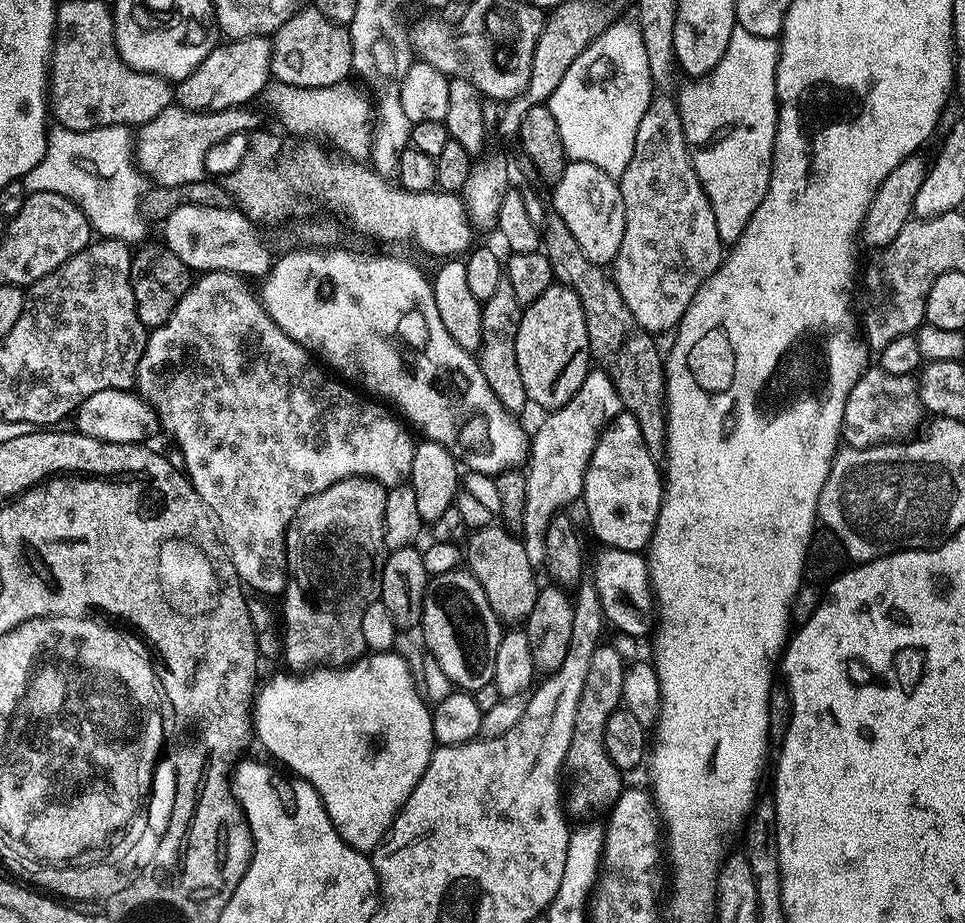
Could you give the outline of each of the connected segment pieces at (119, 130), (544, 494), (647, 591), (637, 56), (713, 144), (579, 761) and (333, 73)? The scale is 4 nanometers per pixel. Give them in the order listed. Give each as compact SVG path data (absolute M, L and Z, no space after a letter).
M111 124L108 128L95 128L89 132L75 132L69 128L53 127L48 132L46 154L34 170L22 178L29 194L33 192L53 192L68 196L88 215L93 229L101 237L119 238L125 242L139 241L140 224L140 188L141 173L134 163L134 136L123 124Z
M599 370L589 371L588 377L578 386L578 394L566 406L549 411L548 416L530 436L530 461L526 466L526 514L522 516L522 539L526 558L534 566L543 565L546 550L546 526L567 504L584 495L584 479L594 446L609 422L622 411L618 390L610 378Z
M617 548L599 549L600 553L590 560L590 579L602 602L605 619L630 636L644 632L644 611L650 608L654 597L652 585L648 583L648 565L645 557L638 552L627 552Z
M614 22L593 44L586 46L546 102L557 119L567 159L590 162L607 176L619 178L634 154L642 114L654 96L652 79L646 42L635 23Z
M744 28L732 31L732 44L726 46L726 54L707 76L693 79L678 97L678 109L684 137L692 153L692 165L698 174L698 182L714 212L718 234L725 245L735 244L746 228L746 222L758 210L766 198L772 173L772 151L776 137L776 67L780 61L780 46L776 40L749 36Z
M607 642L601 643L590 658L586 680L582 682L567 759L570 768L572 764L572 785L566 788L566 812L573 821L580 820L576 822L588 822L611 812L626 787L625 777L614 766L614 762L610 762L604 745L606 718L610 718L610 714L621 707L624 698L622 678L625 667L626 660L620 657L619 650L611 648Z
M302 7L274 33L271 41L271 75L279 82L296 87L328 87L347 81L353 75L349 29L319 7Z

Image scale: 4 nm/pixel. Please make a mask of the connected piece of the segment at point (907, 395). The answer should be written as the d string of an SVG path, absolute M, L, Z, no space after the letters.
M879 366L869 367L854 390L850 390L850 398L846 398L843 443L849 448L872 448L876 444L903 441L915 433L912 431L925 412L917 381L912 376L891 376Z

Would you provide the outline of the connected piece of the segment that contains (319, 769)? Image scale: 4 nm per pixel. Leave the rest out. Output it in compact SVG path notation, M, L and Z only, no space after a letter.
M393 650L391 652L373 652L371 654L365 655L363 658L356 661L356 663L345 667L343 670L335 670L335 669L321 669L321 670L312 670L307 674L287 674L288 676L276 676L273 680L268 680L262 687L255 693L254 696L254 736L255 739L264 746L265 750L269 752L270 755L273 756L271 759L273 761L281 760L282 763L285 764L286 767L289 768L287 771L289 773L295 774L299 779L304 780L308 784L312 784L314 786L314 790L320 796L320 800L324 804L324 809L326 810L326 814L330 818L330 822L334 827L336 827L336 832L342 837L345 842L351 848L356 848L359 852L368 854L375 850L376 847L380 844L380 841L384 839L388 834L389 828L392 827L392 823L396 821L396 816L400 812L400 807L404 805L406 802L406 798L410 798L410 794L414 790L414 786L418 786L418 782L422 778L422 774L425 770L428 769L428 763L430 762L430 758L432 757L434 751L434 741L432 739L432 713L430 711L429 705L426 703L425 697L422 695L421 689L418 687L417 681L414 679L412 681L412 676L408 673L408 664L403 660L402 657L398 654L399 651Z

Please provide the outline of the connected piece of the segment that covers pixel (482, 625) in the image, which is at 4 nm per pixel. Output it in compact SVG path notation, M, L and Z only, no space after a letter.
M455 570L441 576L433 576L424 591L424 609L420 619L420 628L424 632L424 644L427 655L433 656L446 678L457 689L474 693L479 687L486 686L494 678L494 654L498 654L498 642L502 635L502 621L490 610L482 586L467 570Z

